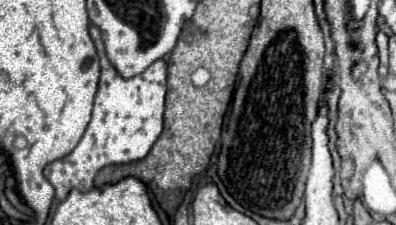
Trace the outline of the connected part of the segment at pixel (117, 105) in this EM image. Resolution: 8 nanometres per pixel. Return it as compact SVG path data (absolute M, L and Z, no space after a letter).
M94 24L90 26L90 36L96 44L100 64L102 64L100 86L98 86L98 94L94 100L92 120L90 120L82 140L78 142L78 146L68 156L64 156L44 168L44 176L54 186L58 200L64 200L72 188L88 192L94 186L94 176L98 174L98 170L108 164L128 164L128 162L142 160L150 152L152 144L156 142L156 138L162 132L168 64L163 59L156 60L142 74L138 74L134 78L122 78L116 72L116 68L110 64L110 60L104 52L102 34Z

